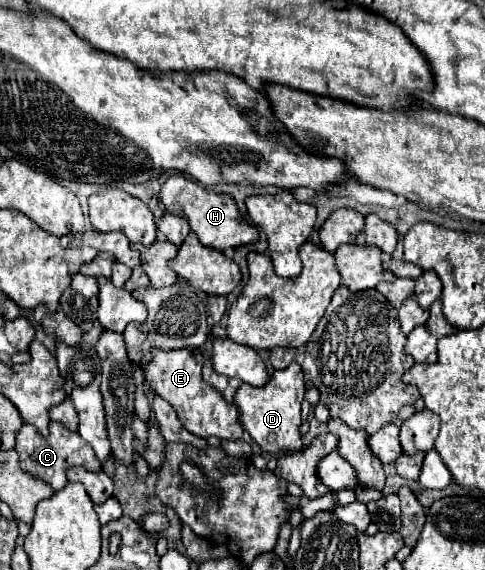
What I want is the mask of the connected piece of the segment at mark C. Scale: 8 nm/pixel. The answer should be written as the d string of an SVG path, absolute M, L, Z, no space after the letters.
M51 422L49 426L49 436L41 436L35 426L25 424L23 430L19 432L17 438L17 448L19 452L19 460L21 460L21 468L27 470L29 474L33 474L35 478L41 478L45 482L49 482L53 486L53 490L61 490L67 484L65 472L73 466L83 466L89 472L99 472L101 470L101 462L95 456L95 452L91 450L91 446L87 446L87 442L83 442L83 438L79 438L77 432L67 430L65 426L61 426L59 422Z

